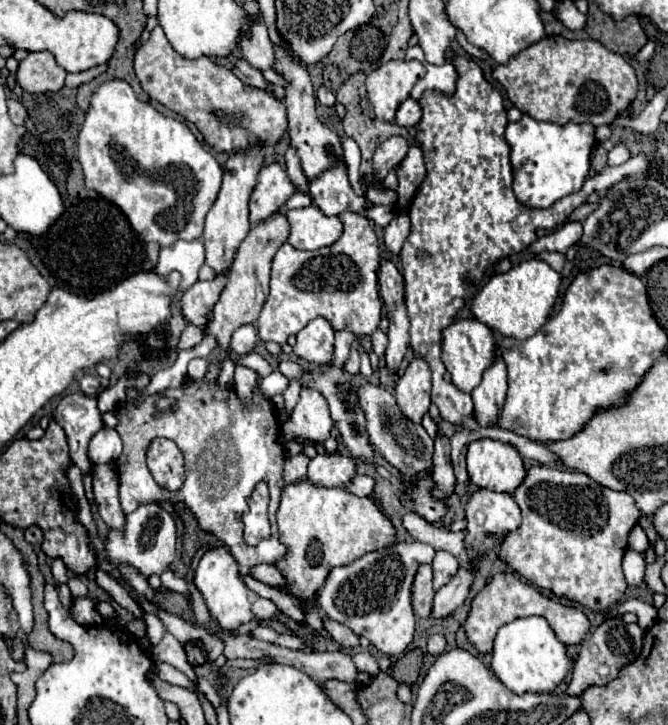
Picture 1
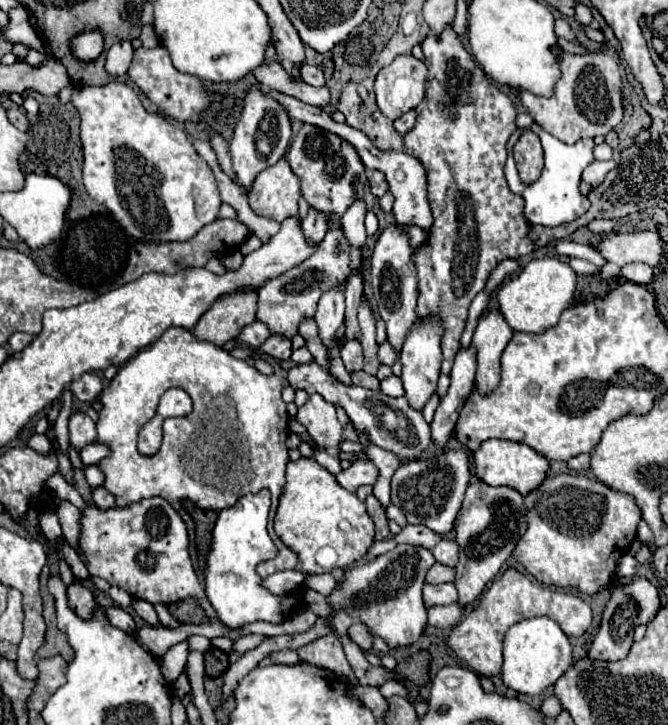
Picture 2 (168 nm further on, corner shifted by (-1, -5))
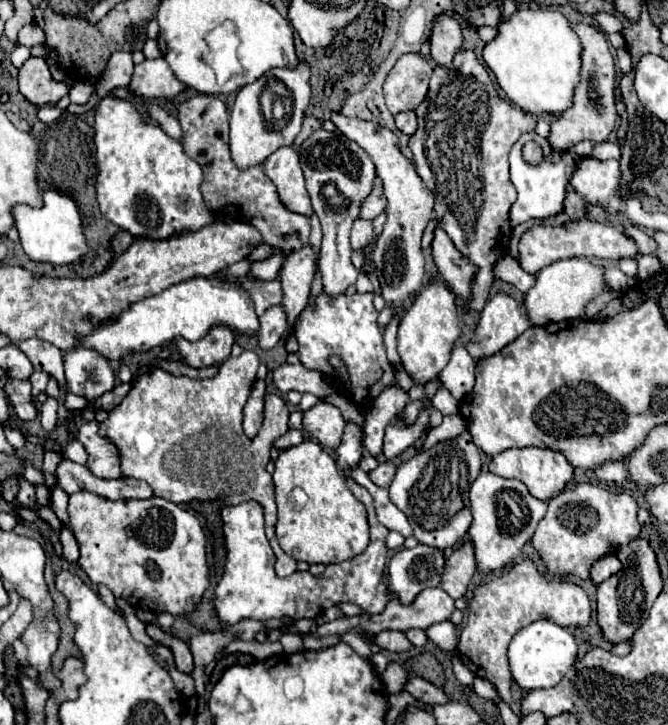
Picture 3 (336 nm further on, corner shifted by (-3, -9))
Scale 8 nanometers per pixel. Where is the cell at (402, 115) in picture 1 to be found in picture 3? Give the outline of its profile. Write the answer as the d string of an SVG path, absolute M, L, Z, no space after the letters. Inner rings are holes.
M403 111L403 113L397 113L395 115L395 123L397 127L407 133L407 135L413 135L415 129L417 129L417 117L415 117L415 111Z

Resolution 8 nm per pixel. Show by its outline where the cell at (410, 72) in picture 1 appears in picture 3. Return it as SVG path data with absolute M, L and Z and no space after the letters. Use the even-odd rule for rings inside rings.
M407 53L397 59L383 85L385 101L393 115L419 107L427 97L431 71L431 63L419 53Z

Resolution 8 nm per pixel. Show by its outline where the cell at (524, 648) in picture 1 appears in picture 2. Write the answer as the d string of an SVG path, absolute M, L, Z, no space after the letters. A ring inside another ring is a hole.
M533 617L509 627L503 641L503 683L525 695L539 695L547 687L553 687L555 681L573 665L571 645L561 627L549 617Z

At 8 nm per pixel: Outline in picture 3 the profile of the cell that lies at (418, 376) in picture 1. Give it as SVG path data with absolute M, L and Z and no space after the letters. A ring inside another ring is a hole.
M431 279L417 295L415 303L407 309L397 331L397 351L405 371L415 383L427 383L449 363L451 349L461 335L459 309L455 305L455 293L441 279Z

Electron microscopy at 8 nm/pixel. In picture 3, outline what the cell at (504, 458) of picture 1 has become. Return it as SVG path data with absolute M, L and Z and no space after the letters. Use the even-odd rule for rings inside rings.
M539 447L507 449L507 451L503 451L491 459L489 471L499 475L499 477L521 479L529 487L529 493L533 497L545 499L545 501L557 497L567 487L567 483L573 479L573 465L561 453L551 451L551 449L539 449Z

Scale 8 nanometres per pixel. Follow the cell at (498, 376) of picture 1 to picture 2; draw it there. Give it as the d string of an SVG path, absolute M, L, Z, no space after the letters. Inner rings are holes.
M491 311L479 319L473 333L473 345L477 347L477 377L475 385L481 395L489 395L499 387L501 381L501 353L513 337L503 315Z

